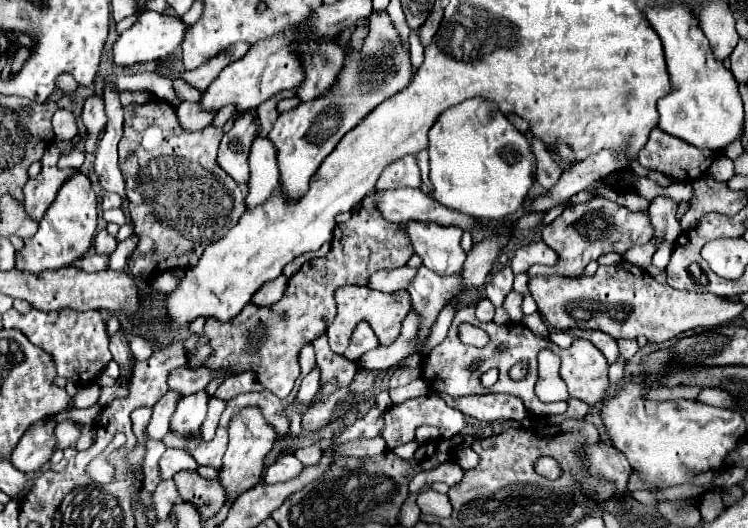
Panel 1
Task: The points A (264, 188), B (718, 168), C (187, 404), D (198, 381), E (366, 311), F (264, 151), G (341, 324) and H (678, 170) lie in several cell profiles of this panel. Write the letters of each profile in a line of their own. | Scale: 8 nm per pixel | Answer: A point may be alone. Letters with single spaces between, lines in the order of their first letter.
A F
B
C
D
E G
H

